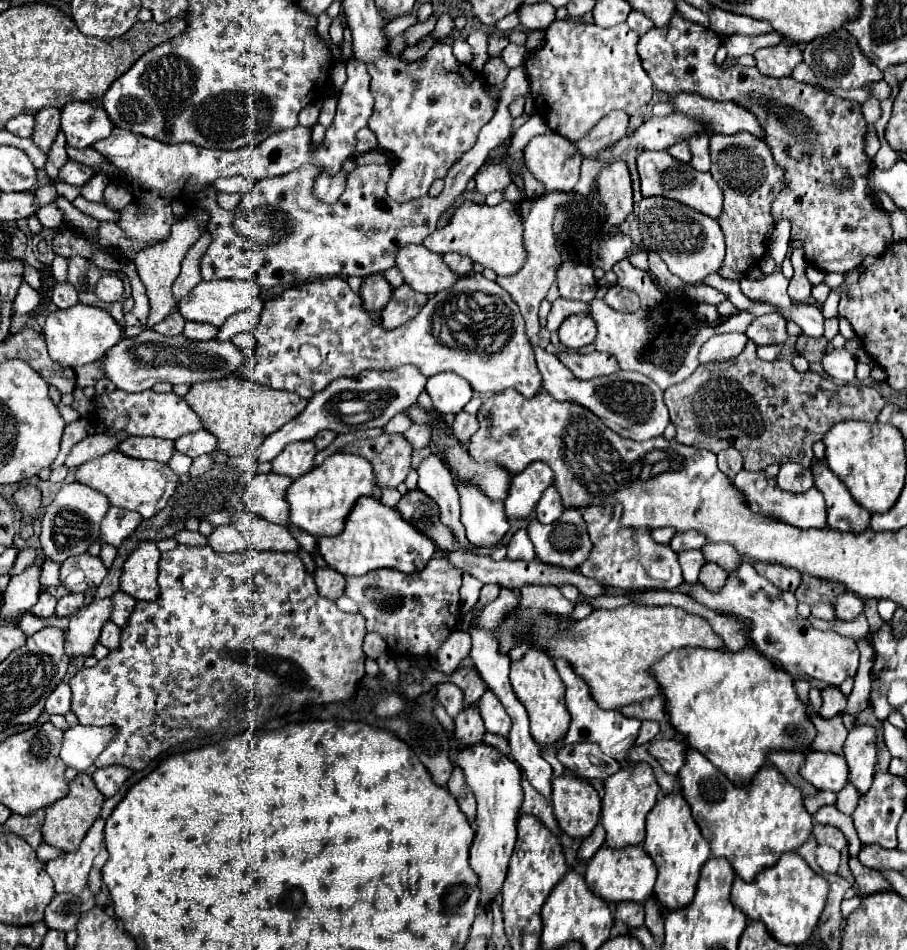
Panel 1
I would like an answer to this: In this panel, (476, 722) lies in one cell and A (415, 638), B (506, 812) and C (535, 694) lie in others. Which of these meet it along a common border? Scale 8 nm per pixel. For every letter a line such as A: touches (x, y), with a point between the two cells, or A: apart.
A: apart
B: touches (465, 748)
C: apart

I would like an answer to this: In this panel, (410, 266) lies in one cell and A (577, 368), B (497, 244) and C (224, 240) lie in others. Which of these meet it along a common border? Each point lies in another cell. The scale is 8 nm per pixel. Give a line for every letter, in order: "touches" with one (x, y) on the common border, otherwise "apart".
A: apart
B: touches (432, 249)
C: touches (403, 246)

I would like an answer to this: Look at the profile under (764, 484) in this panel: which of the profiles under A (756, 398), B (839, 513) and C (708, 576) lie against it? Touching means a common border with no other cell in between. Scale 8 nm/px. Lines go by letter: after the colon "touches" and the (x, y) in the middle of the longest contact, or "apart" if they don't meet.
A: touches (752, 471)
B: touches (824, 502)
C: apart

